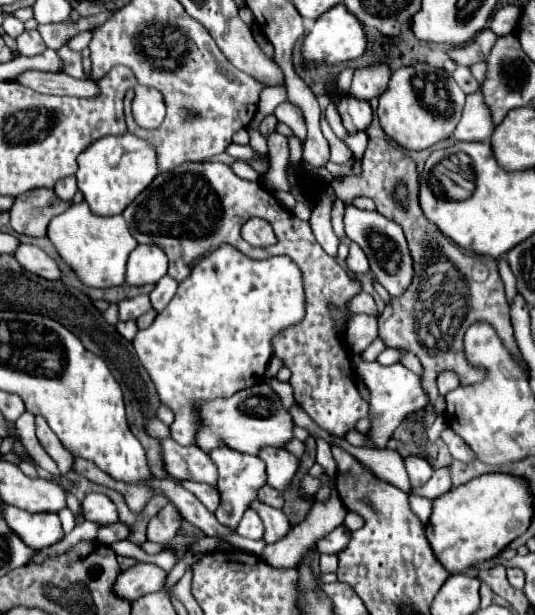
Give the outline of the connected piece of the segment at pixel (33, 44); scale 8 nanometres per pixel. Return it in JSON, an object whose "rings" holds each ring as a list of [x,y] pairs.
{"rings":[[[24,31],[22,35],[18,35],[16,43],[18,43],[20,55],[38,55],[46,49],[38,31]]]}

